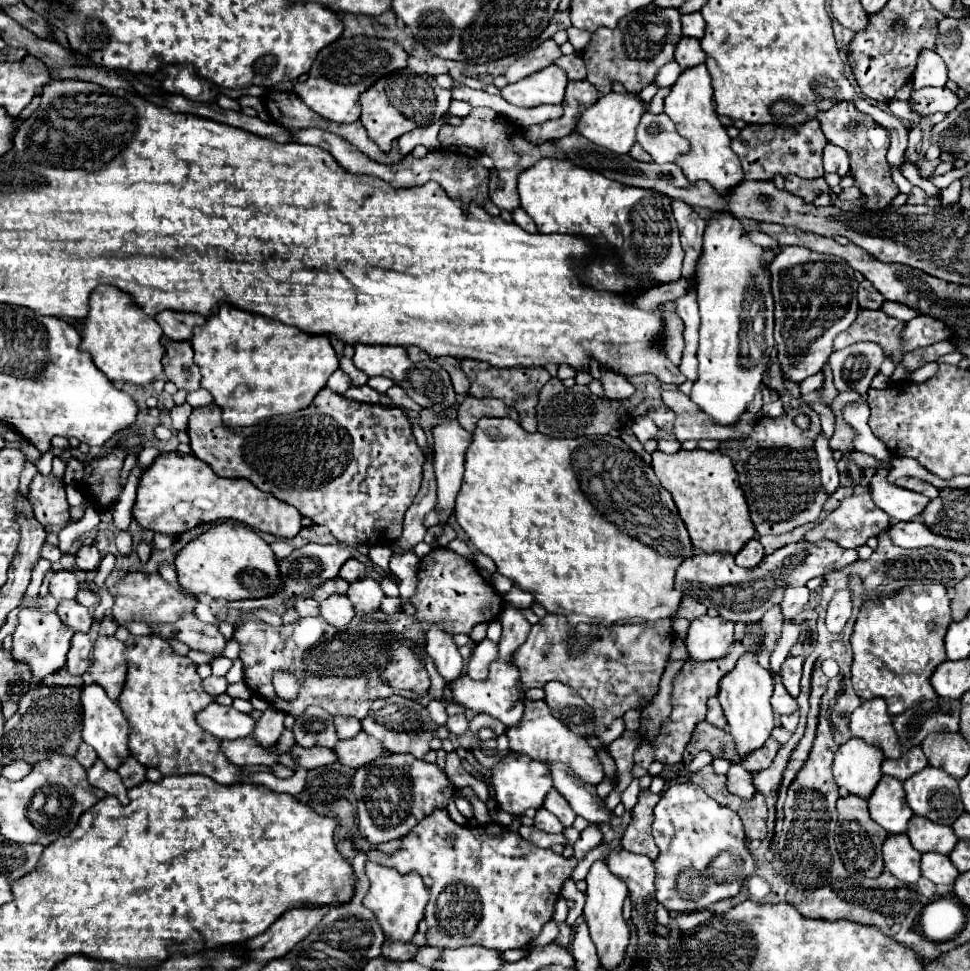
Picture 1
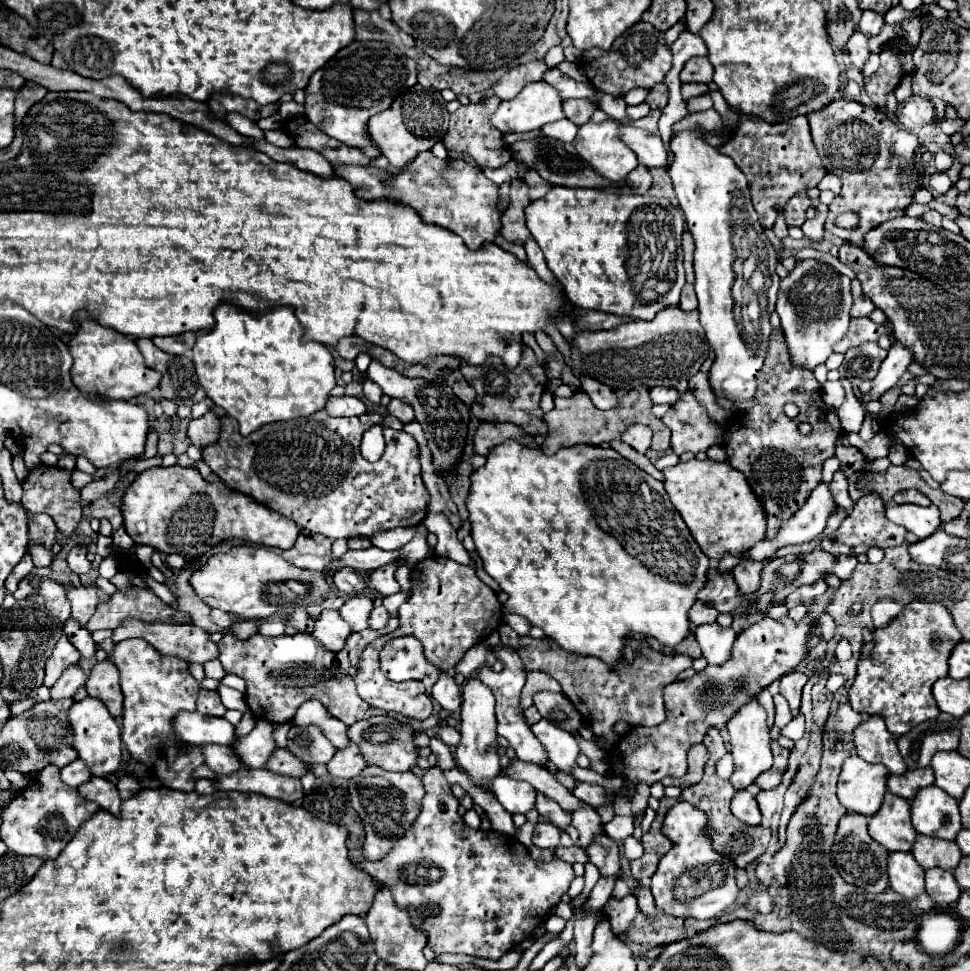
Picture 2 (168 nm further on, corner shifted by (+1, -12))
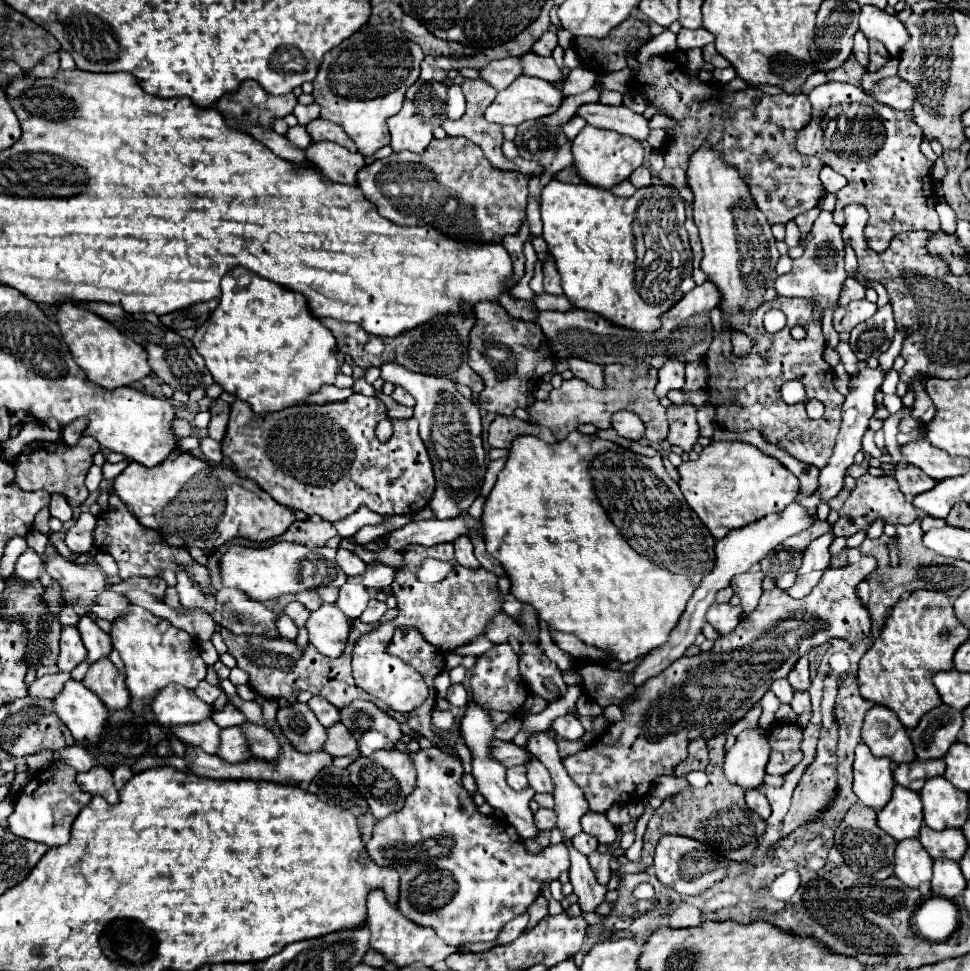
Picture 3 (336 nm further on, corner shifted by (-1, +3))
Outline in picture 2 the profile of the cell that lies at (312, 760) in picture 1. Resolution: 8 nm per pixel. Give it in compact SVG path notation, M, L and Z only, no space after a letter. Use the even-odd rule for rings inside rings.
M275 749L269 757L269 771L281 773L281 775L293 775L303 777L309 771L309 765L299 761L295 755L291 755L287 749Z

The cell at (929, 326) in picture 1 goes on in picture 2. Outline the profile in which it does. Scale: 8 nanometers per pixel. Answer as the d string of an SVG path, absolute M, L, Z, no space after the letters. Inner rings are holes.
M893 341L885 361L881 363L881 369L877 373L877 377L871 381L871 389L867 393L861 395L861 403L863 409L869 401L879 401L881 395L895 387L895 383L899 381L899 377L905 373L905 369L909 367L909 363L913 361L913 353L907 351L907 347L903 347L899 341Z

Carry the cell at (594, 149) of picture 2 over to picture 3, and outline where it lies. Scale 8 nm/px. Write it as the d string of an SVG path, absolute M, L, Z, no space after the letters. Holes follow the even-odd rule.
M587 124L573 140L573 156L575 168L585 182L595 184L599 188L611 188L613 184L619 184L621 180L629 178L629 174L643 164L643 146L639 140L633 140L619 132Z

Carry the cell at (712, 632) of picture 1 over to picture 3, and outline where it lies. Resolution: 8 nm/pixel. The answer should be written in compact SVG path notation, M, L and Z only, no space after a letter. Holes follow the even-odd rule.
M711 604L711 608L707 610L707 622L719 632L719 636L725 636L729 632L735 630L735 626L741 620L741 608L739 606L731 606L731 604Z

